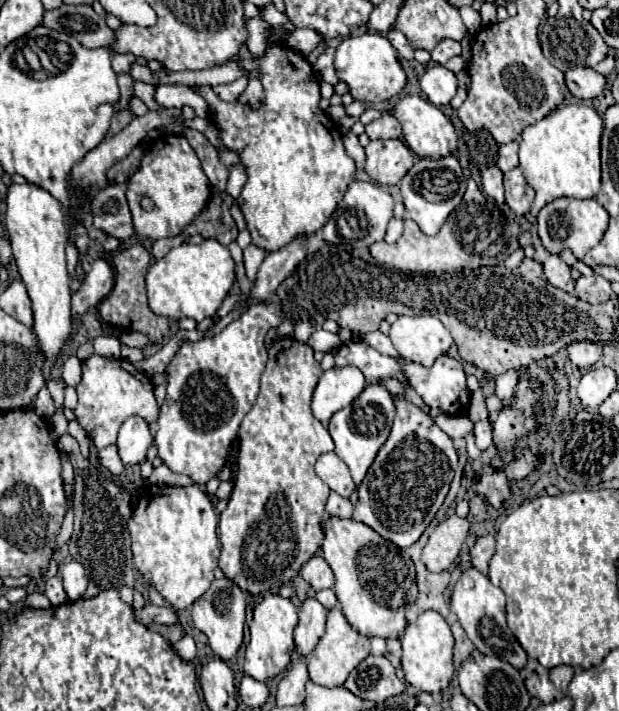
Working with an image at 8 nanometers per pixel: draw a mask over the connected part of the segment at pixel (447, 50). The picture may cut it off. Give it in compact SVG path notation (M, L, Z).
M444 39L432 51L432 61L438 63L438 65L444 65L454 55L460 55L460 43L458 41L452 41L452 39Z

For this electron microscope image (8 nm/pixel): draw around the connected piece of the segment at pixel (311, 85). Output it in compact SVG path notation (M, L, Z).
M246 47L240 49L238 55L242 67L246 71L258 69L260 79L266 93L266 103L262 109L252 111L246 105L240 103L224 103L220 101L212 87L198 87L198 93L210 103L210 117L214 125L220 131L222 143L226 149L232 149L240 155L242 163L248 171L248 181L236 199L236 203L242 209L246 227L252 235L252 245L268 251L278 251L284 247L284 243L292 243L296 235L312 235L324 227L324 223L330 219L332 211L336 209L338 201L344 197L344 191L354 177L354 161L346 155L338 125L326 115L320 107L320 87L318 79L310 67L310 63L304 59L304 55L298 55L290 47L268 47L262 59L254 59Z

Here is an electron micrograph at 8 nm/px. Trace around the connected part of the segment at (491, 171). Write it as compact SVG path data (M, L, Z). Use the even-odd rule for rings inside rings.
M494 165L482 173L482 191L494 199L498 205L504 205L504 189L502 189L502 171Z

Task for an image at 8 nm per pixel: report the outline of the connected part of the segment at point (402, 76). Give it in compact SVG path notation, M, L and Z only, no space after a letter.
M358 35L344 39L334 55L334 67L338 73L338 79L342 83L348 83L350 95L362 103L378 103L386 101L402 91L406 85L406 73L398 61L396 49L390 45L390 41L384 35Z

